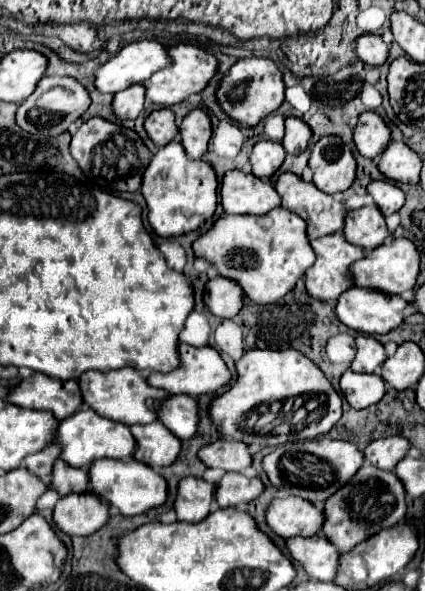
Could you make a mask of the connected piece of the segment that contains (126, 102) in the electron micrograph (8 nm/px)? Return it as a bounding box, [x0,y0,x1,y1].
[111,84,145,120]

